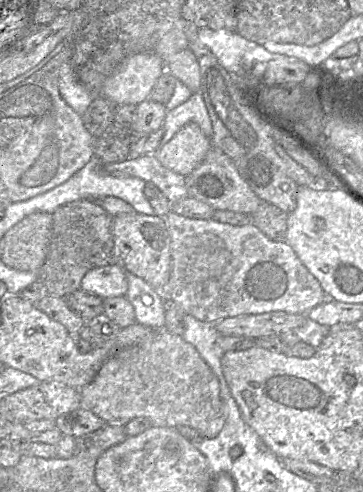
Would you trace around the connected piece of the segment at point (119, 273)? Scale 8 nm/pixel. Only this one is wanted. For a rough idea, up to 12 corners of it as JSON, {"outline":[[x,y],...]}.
{"outline":[[120,263],[93,268],[81,289],[102,299],[125,296]]}

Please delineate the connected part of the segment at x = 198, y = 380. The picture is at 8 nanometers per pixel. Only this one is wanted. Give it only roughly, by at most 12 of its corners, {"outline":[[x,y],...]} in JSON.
{"outline":[[166,328],[114,353],[79,391],[107,425],[218,436],[216,374]]}

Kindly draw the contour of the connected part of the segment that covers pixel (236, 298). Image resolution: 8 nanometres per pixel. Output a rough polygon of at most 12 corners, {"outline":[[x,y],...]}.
{"outline":[[171,210],[164,299],[210,323],[328,299],[285,240]]}

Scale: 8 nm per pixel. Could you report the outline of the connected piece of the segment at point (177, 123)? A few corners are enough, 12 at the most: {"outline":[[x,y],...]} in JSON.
{"outline":[[200,92],[167,111],[160,147],[188,123],[212,137],[211,119]]}

